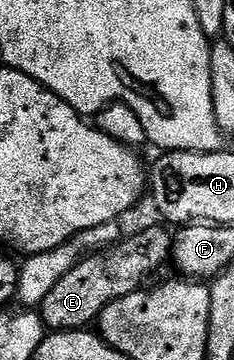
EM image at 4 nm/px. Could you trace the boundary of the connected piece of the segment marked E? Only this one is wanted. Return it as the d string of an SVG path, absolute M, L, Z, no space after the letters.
M144 229L141 233L134 234L133 237L126 237L127 236L119 243L105 248L103 250L104 257L96 257L100 255L85 256L65 277L58 279L58 283L54 283L54 288L50 291L50 295L46 295L46 299L38 306L38 312L49 330L87 330L89 326L91 326L88 324L90 324L91 321L93 324L93 322L99 318L101 311L103 311L109 303L137 292L137 290L143 286L140 284L142 284L155 269L162 268L164 260L167 262L171 256L173 234L171 232L167 233L164 229Z

